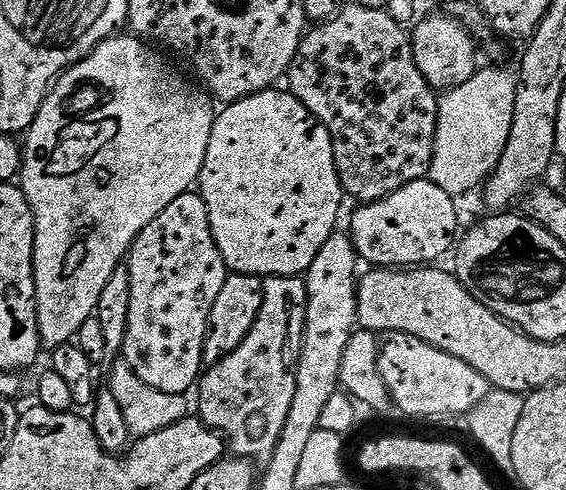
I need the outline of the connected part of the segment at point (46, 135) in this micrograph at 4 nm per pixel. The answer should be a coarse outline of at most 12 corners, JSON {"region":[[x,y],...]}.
{"region":[[117,33],[22,142],[40,344],[200,180],[217,111]]}

